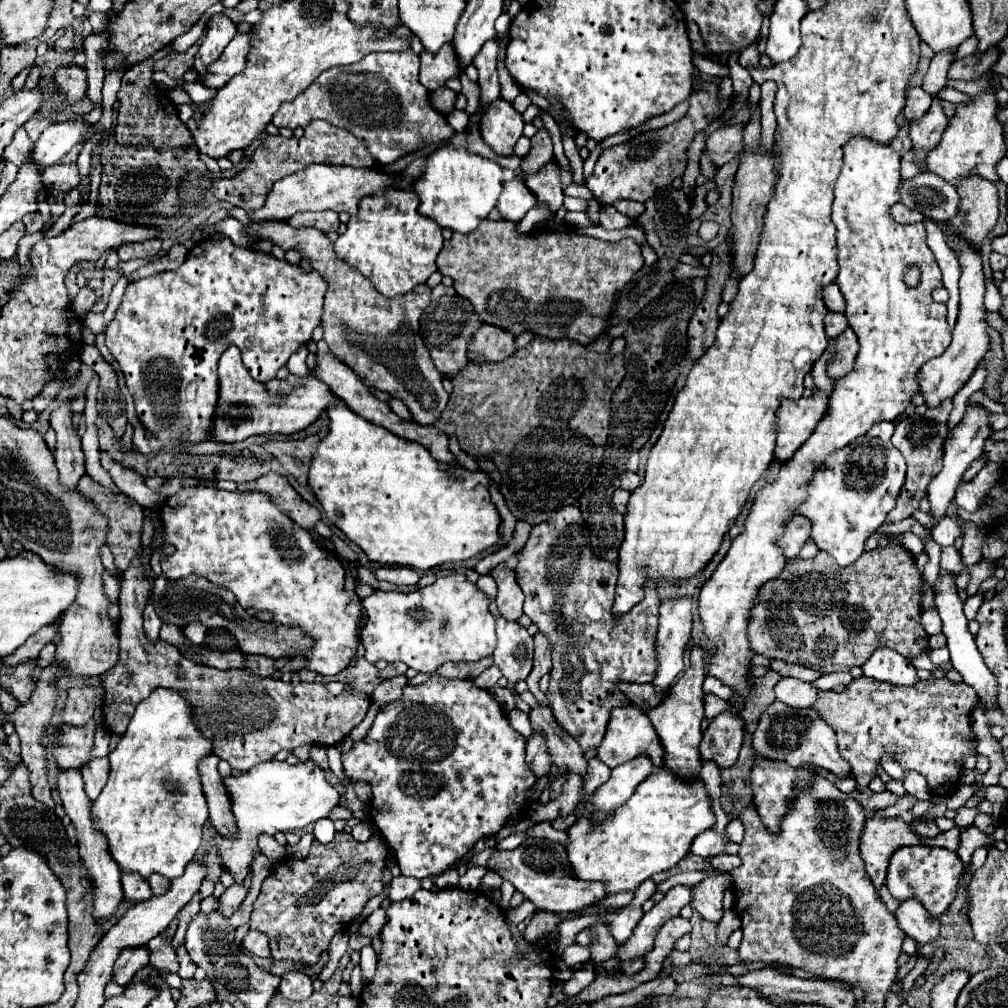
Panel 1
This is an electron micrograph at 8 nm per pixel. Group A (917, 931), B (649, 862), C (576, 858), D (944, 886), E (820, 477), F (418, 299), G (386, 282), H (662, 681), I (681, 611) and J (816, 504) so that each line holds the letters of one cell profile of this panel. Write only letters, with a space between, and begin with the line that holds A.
A
B C
D
E J
F
G
H I

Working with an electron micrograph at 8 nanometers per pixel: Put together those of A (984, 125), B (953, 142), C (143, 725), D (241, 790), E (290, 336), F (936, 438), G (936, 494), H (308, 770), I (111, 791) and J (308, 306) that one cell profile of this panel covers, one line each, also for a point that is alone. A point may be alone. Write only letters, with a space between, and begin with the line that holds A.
A B
C I
D H
E J
F
G

